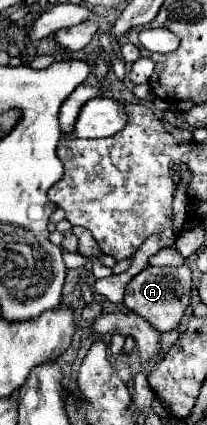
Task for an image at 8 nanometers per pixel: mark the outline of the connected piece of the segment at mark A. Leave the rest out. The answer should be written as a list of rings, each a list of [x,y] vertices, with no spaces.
[[[187,262],[179,268],[155,268],[155,266],[147,266],[143,272],[139,272],[125,290],[125,298],[123,304],[133,310],[139,312],[139,316],[143,316],[145,320],[149,320],[159,332],[167,332],[179,326],[183,310],[187,308],[191,298],[191,268],[187,266]]]

